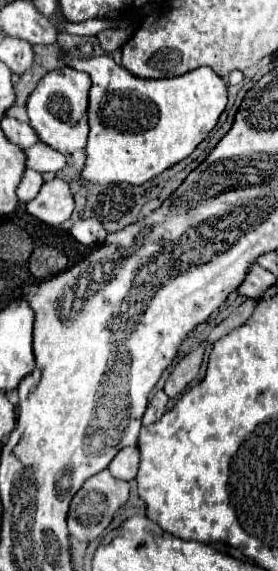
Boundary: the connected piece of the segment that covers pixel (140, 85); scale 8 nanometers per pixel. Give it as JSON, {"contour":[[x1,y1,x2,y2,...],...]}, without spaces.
{"contour":[[60,48,58,60,74,70,88,72,92,78,88,160,82,178,94,184,144,184,182,162,210,134,228,102,226,82,208,66,166,80,142,80,106,54,102,58,80,58]]}

